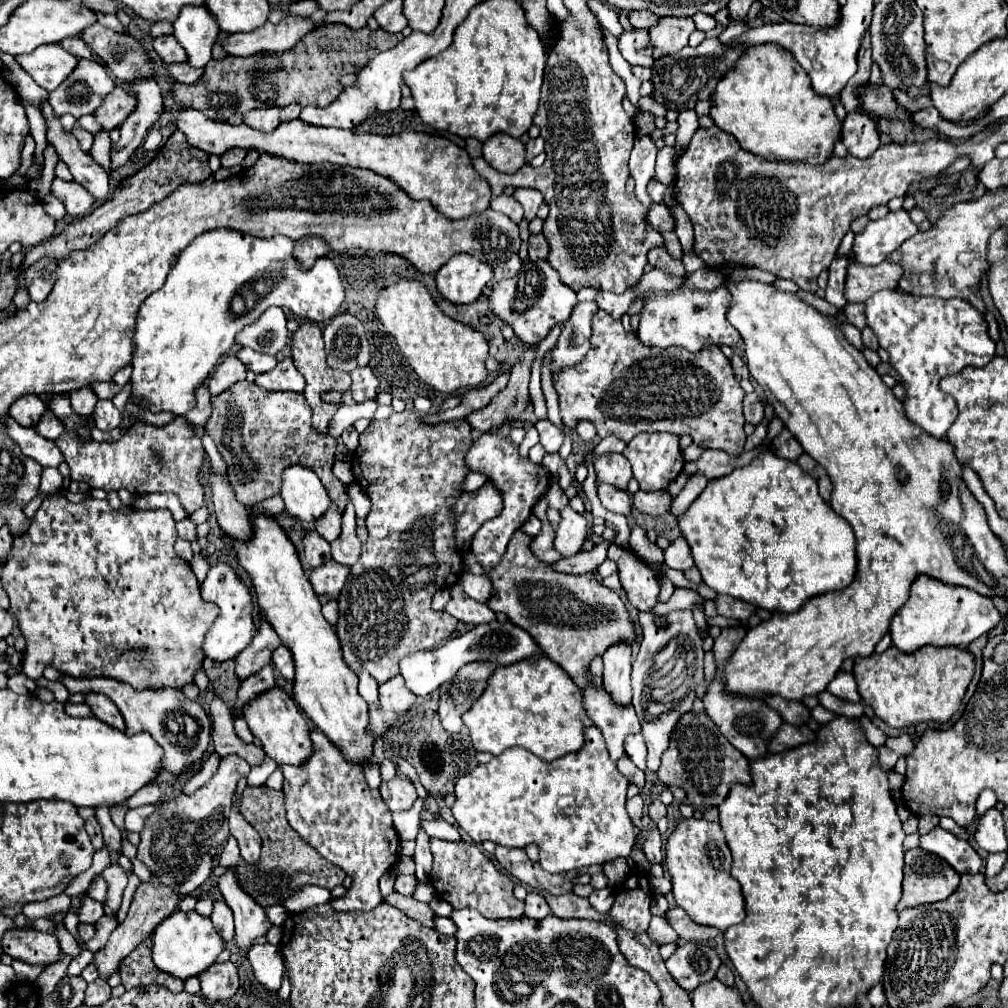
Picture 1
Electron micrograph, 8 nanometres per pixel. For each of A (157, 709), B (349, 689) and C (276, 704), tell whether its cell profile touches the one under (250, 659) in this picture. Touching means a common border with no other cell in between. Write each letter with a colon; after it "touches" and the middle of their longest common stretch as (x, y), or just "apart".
A: apart
B: touches (273, 628)
C: apart

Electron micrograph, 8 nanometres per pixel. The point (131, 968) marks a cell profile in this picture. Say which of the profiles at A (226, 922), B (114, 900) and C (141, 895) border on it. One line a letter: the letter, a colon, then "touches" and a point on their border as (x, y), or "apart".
A: apart
B: apart
C: touches (132, 950)

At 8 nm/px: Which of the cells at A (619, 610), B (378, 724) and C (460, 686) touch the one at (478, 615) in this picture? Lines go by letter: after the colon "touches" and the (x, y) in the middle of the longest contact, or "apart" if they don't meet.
A: touches (490, 608)
B: apart
C: apart

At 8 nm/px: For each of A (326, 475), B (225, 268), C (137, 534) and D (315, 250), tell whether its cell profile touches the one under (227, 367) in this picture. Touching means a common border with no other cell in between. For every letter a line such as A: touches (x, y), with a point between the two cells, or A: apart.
A: touches (228, 388)
B: touches (215, 366)
C: apart
D: apart

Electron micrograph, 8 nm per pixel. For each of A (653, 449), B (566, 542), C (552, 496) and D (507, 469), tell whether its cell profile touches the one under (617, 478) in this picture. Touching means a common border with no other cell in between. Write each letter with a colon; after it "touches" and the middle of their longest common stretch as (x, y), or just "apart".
A: touches (629, 463)
B: apart
C: apart
D: apart

